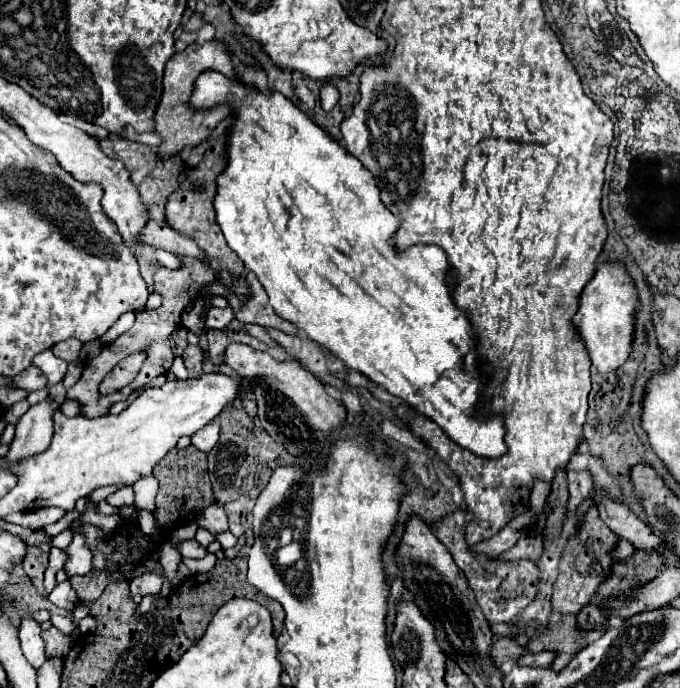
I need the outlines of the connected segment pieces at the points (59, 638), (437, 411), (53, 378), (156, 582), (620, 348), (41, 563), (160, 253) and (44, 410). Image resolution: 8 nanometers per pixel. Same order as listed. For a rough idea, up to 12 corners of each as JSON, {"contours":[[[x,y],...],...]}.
{"contours":[[[59,629],[43,631],[47,657],[63,657],[73,641]],[[293,101],[227,105],[217,223],[277,315],[501,457],[447,255]],[[51,351],[39,353],[33,363],[45,373],[48,390],[61,383],[67,361]],[[141,575],[131,581],[131,593],[159,593],[161,577]],[[599,263],[571,319],[591,365],[631,351],[637,291],[621,263]],[[27,545],[23,567],[39,595],[49,595],[43,587],[43,571],[49,553]],[[155,249],[159,265],[169,269],[179,267],[179,259],[163,249]],[[51,397],[29,407],[5,457],[17,465],[53,437]]]}

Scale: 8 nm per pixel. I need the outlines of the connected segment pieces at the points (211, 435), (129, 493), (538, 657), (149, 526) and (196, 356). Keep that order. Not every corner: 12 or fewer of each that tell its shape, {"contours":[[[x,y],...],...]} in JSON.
{"contours":[[[219,423],[207,427],[191,437],[191,443],[209,453],[219,439]],[[121,487],[107,497],[113,507],[133,505],[133,489]],[[555,651],[527,653],[521,665],[549,667],[555,661]],[[139,511],[139,527],[147,533],[155,531],[155,517]],[[189,345],[183,355],[189,373],[201,373],[203,351]]]}

